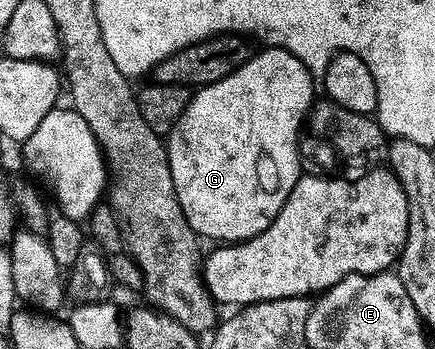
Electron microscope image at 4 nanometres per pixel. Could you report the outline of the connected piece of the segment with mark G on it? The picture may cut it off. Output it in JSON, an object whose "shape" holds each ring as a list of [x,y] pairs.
{"shape":[[[263,47],[260,50],[260,53],[259,50],[252,52],[247,62],[241,67],[237,67],[229,75],[225,75],[225,79],[212,85],[196,88],[191,94],[191,100],[188,101],[185,111],[179,120],[171,126],[170,133],[166,134],[165,137],[167,158],[173,175],[173,187],[177,191],[181,211],[185,215],[189,227],[196,235],[200,238],[212,237],[215,243],[242,243],[260,237],[269,228],[275,216],[283,210],[285,199],[289,199],[293,187],[299,182],[301,176],[301,170],[299,170],[299,132],[302,129],[304,132],[305,122],[308,120],[311,106],[316,100],[316,82],[310,71],[301,63],[301,59],[297,59],[289,51],[274,47]]]}

